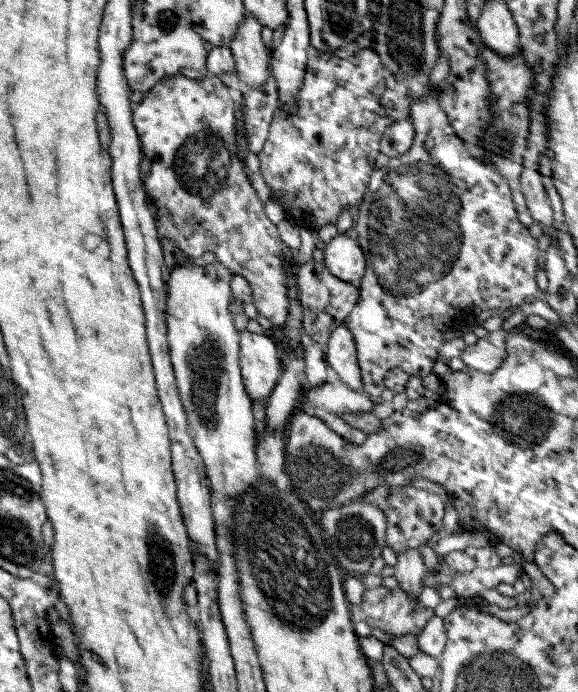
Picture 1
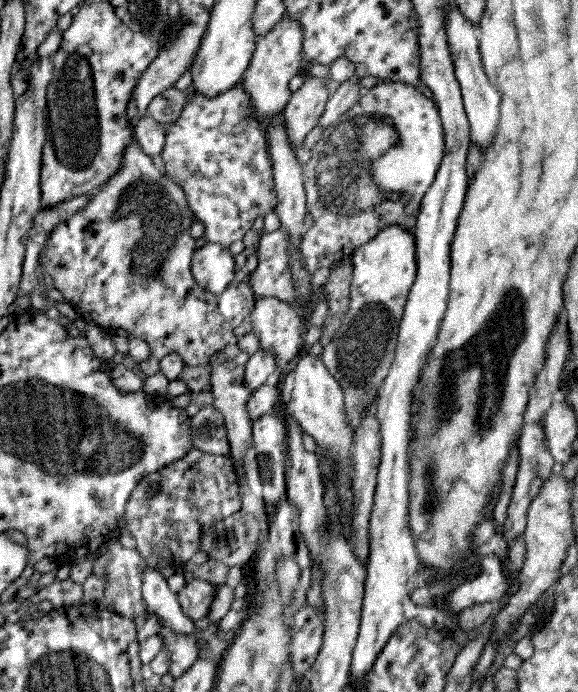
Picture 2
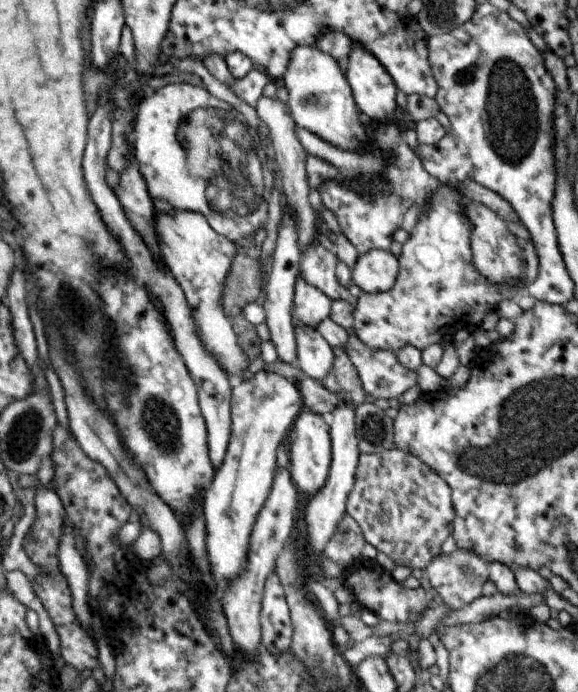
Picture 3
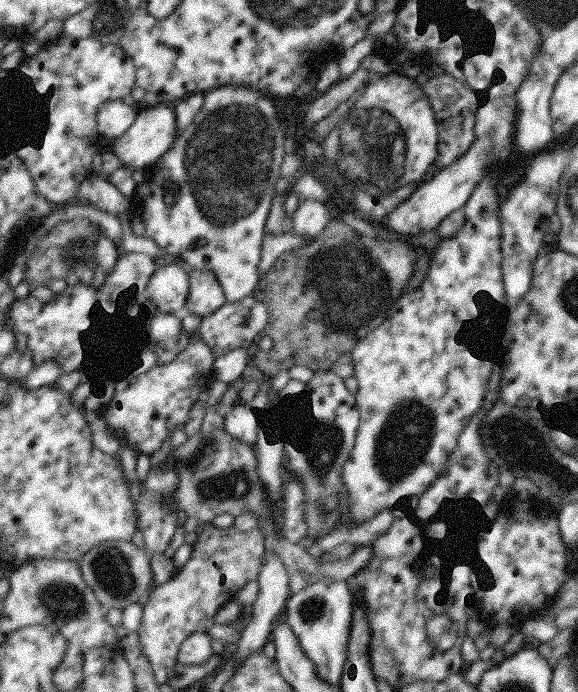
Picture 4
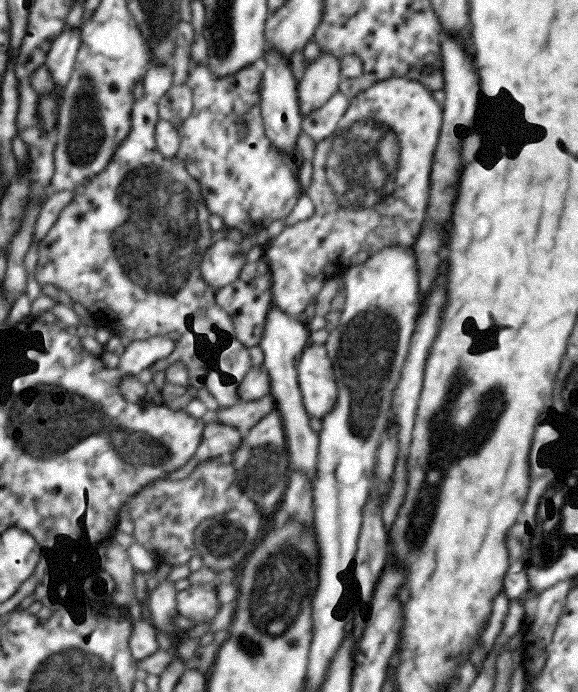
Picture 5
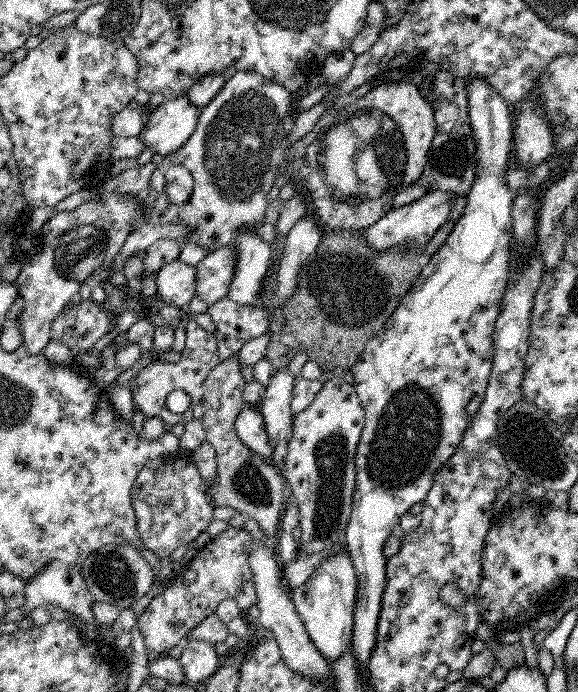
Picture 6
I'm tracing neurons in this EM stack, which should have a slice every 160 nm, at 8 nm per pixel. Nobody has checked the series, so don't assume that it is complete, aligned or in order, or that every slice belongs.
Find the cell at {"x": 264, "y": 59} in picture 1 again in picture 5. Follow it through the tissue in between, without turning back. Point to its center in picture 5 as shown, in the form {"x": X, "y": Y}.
{"x": 321, "y": 77}

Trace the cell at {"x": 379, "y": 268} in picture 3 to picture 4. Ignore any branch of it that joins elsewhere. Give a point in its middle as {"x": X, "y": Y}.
{"x": 168, "y": 288}

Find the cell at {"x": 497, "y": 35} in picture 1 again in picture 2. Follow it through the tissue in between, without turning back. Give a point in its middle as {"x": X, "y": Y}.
{"x": 19, "y": 201}

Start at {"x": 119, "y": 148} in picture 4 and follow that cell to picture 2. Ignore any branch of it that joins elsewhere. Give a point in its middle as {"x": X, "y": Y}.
{"x": 225, "y": 50}

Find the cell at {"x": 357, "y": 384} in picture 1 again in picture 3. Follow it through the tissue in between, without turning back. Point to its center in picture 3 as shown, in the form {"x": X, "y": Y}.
{"x": 326, "y": 509}

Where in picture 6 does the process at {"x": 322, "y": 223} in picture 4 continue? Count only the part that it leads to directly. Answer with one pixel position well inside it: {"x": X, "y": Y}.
{"x": 305, "y": 236}

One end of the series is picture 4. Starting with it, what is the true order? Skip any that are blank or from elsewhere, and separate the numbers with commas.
4, 6, 3, 2, 5, 1

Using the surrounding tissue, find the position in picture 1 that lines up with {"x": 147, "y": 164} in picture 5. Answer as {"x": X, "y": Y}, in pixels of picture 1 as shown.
{"x": 430, "y": 164}

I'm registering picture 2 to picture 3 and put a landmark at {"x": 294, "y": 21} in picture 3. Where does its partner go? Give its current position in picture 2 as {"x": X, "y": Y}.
{"x": 283, "y": 21}

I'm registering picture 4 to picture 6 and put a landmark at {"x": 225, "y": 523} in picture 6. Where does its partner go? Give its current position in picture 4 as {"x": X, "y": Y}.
{"x": 225, "y": 523}

